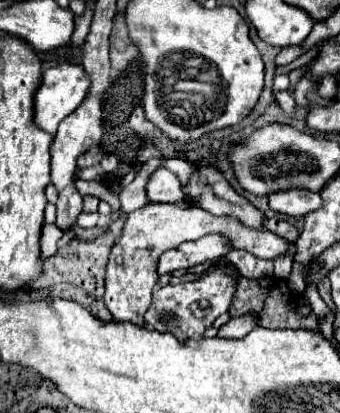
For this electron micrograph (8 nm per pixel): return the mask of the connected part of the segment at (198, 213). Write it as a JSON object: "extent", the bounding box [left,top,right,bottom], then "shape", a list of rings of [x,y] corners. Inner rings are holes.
{"extent":[105,204,289,326],"shape":[[[153,204],[127,214],[123,236],[115,242],[109,254],[107,262],[107,278],[105,278],[105,306],[113,314],[113,320],[127,320],[137,326],[143,326],[143,314],[147,312],[151,304],[151,292],[153,286],[159,280],[157,264],[159,256],[171,248],[177,248],[179,244],[187,240],[199,240],[205,234],[223,234],[231,240],[233,248],[241,248],[247,252],[253,252],[259,258],[273,260],[277,254],[283,254],[289,246],[287,240],[281,236],[275,236],[269,230],[253,230],[245,228],[241,222],[229,218],[229,216],[213,216],[205,212],[199,206],[185,206],[185,204]]]}

